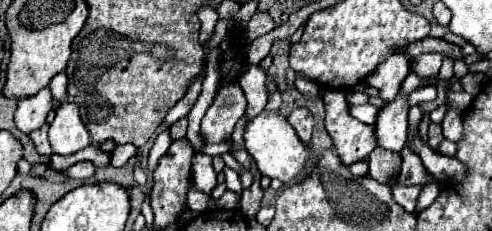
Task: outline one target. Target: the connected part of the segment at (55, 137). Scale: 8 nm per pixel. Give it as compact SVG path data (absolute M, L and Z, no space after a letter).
M62 104L56 110L56 118L50 124L50 146L54 154L76 154L78 150L86 148L90 144L90 132L86 130L86 124L80 118L76 104Z

